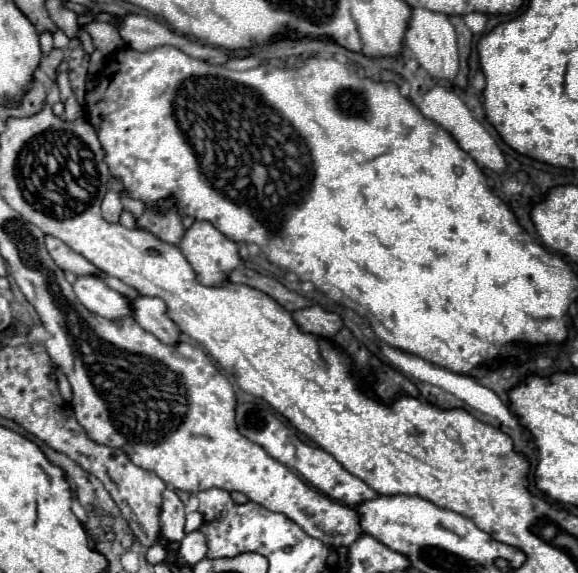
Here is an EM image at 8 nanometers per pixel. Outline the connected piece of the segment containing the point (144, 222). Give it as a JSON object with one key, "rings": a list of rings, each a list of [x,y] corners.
{"rings":[[[169,208],[165,216],[157,216],[157,212],[145,210],[143,216],[137,220],[137,228],[147,230],[155,238],[169,244],[179,244],[185,234],[185,226],[181,224],[181,218],[173,208]]]}

